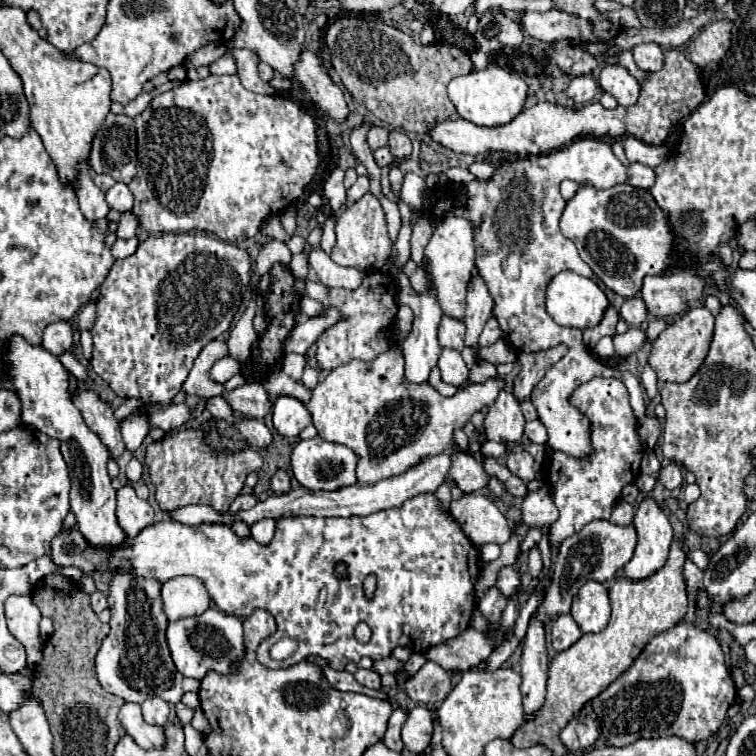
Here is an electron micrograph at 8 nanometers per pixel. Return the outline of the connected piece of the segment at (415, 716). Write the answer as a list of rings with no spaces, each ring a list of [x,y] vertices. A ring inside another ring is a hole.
[[[417,706],[417,708],[409,710],[403,730],[401,730],[405,748],[415,754],[421,754],[429,746],[431,734],[433,734],[431,710],[427,706]]]

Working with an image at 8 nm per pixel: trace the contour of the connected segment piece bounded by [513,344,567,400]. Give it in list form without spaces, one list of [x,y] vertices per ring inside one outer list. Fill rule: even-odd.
[[[557,344],[553,348],[539,350],[539,352],[521,352],[519,354],[519,358],[521,358],[521,372],[515,378],[515,382],[513,382],[513,394],[519,400],[529,398],[533,386],[545,376],[545,372],[555,362],[559,362],[565,356],[565,352],[567,352],[565,344]]]

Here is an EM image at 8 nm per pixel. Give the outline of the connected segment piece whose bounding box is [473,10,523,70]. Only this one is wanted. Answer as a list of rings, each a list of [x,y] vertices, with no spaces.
[[[489,10],[479,20],[475,42],[477,50],[473,52],[473,62],[475,68],[481,70],[479,66],[485,66],[489,52],[495,52],[505,46],[519,46],[523,42],[523,32],[521,26],[515,20],[511,20],[503,10]]]

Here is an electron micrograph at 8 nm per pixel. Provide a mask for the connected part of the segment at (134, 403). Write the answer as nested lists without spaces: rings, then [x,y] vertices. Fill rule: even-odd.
[[[136,398],[126,400],[114,412],[114,416],[118,421],[122,421],[127,416],[131,415],[135,410],[142,407],[141,402]]]

